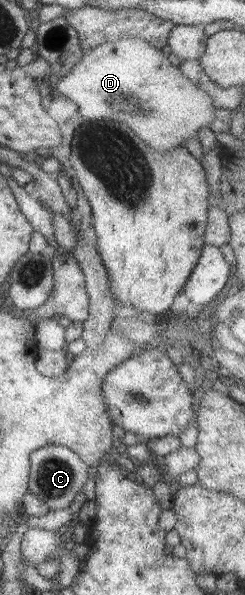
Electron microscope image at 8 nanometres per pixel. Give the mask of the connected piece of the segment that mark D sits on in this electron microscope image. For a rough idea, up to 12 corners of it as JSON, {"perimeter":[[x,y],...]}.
{"perimeter":[[103,42],[57,84],[159,153],[216,109],[161,48]]}

